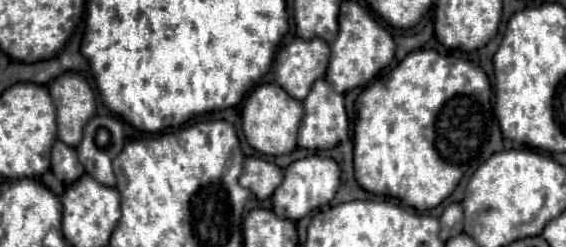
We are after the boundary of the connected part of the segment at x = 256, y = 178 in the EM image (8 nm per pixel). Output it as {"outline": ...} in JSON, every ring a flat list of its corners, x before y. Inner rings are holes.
{"outline":[[248,157,240,177,240,185,250,189,260,201,268,199,282,183,282,169,270,161]]}

